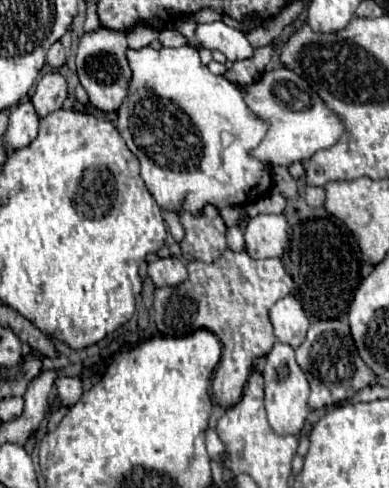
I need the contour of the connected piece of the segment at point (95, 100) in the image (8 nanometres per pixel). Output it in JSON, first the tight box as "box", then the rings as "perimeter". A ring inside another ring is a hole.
{"box":[77,27,131,111],"perimeter":[[[101,27],[99,31],[85,33],[79,41],[77,49],[77,75],[85,91],[89,93],[89,101],[101,111],[117,111],[127,97],[127,87],[131,79],[131,69],[125,57],[127,39],[125,33]]]}

